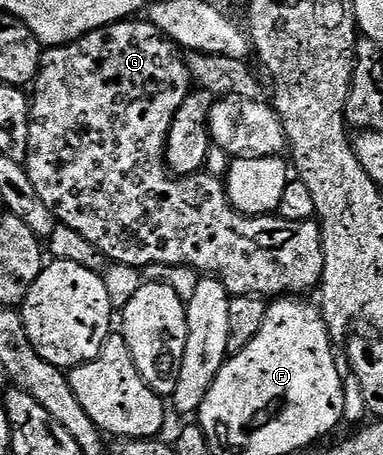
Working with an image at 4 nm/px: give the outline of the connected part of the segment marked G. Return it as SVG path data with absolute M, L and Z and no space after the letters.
M121 21L107 23L93 31L87 31L81 39L58 47L48 47L41 54L40 70L30 87L30 106L28 108L28 161L26 170L28 179L34 185L38 197L50 209L53 220L63 226L74 229L74 233L82 233L90 245L97 247L105 260L122 266L132 266L141 269L150 265L191 267L197 273L207 273L224 284L229 296L237 297L304 297L307 291L315 292L320 286L322 269L324 268L324 250L320 240L319 222L286 221L275 214L246 216L237 211L228 199L228 189L223 182L207 181L208 183L192 183L188 177L173 177L164 162L164 143L168 139L168 131L174 122L174 113L186 101L190 94L190 76L188 64L181 48L168 39L150 22L132 23L136 21Z

